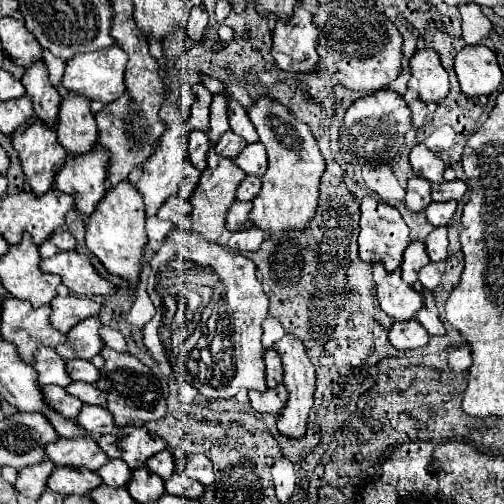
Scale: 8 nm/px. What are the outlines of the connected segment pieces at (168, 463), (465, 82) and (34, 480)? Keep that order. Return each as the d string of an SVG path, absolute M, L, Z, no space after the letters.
M161 450L159 454L151 456L151 458L145 462L145 468L149 468L151 472L155 472L155 474L159 474L163 480L167 480L167 478L173 474L173 470L175 470L175 458L173 458L173 454L171 454L169 450Z
M479 44L465 46L461 52L457 52L455 74L463 94L469 98L493 94L503 80L495 52Z
M43 460L41 464L19 470L15 490L27 498L37 500L45 492L45 482L53 470L55 470L55 466L49 460Z

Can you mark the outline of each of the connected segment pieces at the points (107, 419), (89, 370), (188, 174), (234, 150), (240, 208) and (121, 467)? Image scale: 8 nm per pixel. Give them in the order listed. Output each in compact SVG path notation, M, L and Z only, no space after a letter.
M83 406L75 422L91 436L103 436L115 430L113 416L107 412L107 408L101 406Z
M67 360L67 368L73 382L95 382L99 378L99 370L87 360Z
M187 162L187 164L185 164L185 178L183 178L181 186L179 186L177 196L189 200L191 194L193 194L193 190L195 190L195 186L197 186L197 182L199 182L199 176L201 176L201 172L199 172L197 168L193 168L191 162Z
M227 130L227 132L219 138L219 142L217 142L217 146L215 146L215 152L221 154L221 156L225 156L225 158L231 158L231 160L233 160L245 146L247 146L247 142L245 142L241 136L237 136L235 132Z
M237 200L237 202L231 206L231 210L227 212L227 224L225 224L225 228L227 228L229 232L237 232L237 230L247 230L247 228L251 228L251 226L253 226L251 220L249 220L251 208L253 208L251 202L239 202L239 200Z
M109 460L109 464L101 466L99 470L99 476L103 478L105 484L117 488L117 486L125 486L129 480L131 480L131 470L129 466L123 462L123 460Z

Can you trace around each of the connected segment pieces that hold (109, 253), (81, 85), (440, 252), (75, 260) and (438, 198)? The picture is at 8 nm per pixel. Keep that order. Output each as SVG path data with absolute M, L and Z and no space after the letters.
M127 180L119 182L115 188L111 188L101 204L95 208L95 212L87 220L87 248L101 260L101 264L107 268L109 274L119 276L129 282L133 288L139 280L141 272L141 258L143 248L147 244L145 234L145 204L141 200L141 194L131 186Z
M117 44L107 50L79 54L79 56L73 56L71 60L67 60L61 84L69 92L77 92L77 94L83 94L91 100L101 100L103 104L109 104L125 92L125 80L123 80L125 64L127 64L127 56Z
M435 228L425 238L425 248L427 248L427 254L433 262L445 260L447 258L447 228Z
M73 250L59 252L39 264L41 272L59 274L63 278L63 284L77 296L89 296L89 294L113 294L113 286L97 276L89 256L77 254Z
M455 180L455 182L441 182L441 184L433 184L431 186L431 198L435 202L449 202L449 200L459 200L465 194L467 186L463 180Z

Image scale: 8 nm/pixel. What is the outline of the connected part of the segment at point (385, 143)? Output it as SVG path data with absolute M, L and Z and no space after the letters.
M377 90L363 98L357 98L345 112L339 128L341 148L347 150L355 160L367 164L389 164L393 162L399 148L405 144L405 132L411 130L411 112L401 94L393 90Z

